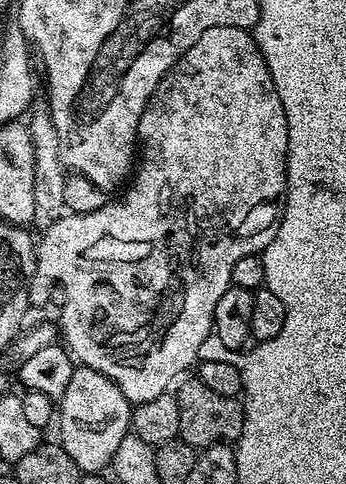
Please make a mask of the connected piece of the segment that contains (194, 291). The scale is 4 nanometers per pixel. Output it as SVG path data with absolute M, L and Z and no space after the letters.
M210 27L210 31L202 31L202 39L198 39L198 43L194 43L194 47L190 47L190 51L186 51L186 55L182 55L180 62L158 83L156 94L148 100L147 107L142 111L142 119L138 123L136 136L138 138L138 164L130 177L132 186L117 201L116 198L109 199L105 205L98 207L98 211L90 211L89 213L65 212L63 215L57 216L53 220L56 222L41 237L38 237L38 244L36 245L37 270L41 274L44 272L47 276L46 278L62 283L66 287L66 301L58 309L58 315L60 315L58 333L62 338L63 344L80 365L90 367L94 371L106 375L114 383L118 383L122 395L126 395L126 399L131 401L133 406L150 403L150 399L158 399L158 395L169 392L170 386L168 384L172 380L175 382L181 376L179 373L183 369L190 368L192 364L193 368L197 364L198 358L201 356L201 354L199 355L200 348L207 343L208 337L210 341L210 338L213 336L212 320L214 319L214 307L218 303L218 299L222 299L222 295L226 295L226 291L233 286L234 263L238 263L238 259L246 259L246 255L263 254L264 248L270 243L270 239L274 239L274 235L280 226L280 216L284 214L284 195L288 192L288 128L286 127L286 111L282 111L282 99L278 99L276 88L274 87L274 79L270 79L270 71L266 67L266 59L262 59L262 51L256 46L255 36L249 30L239 29L238 27Z

